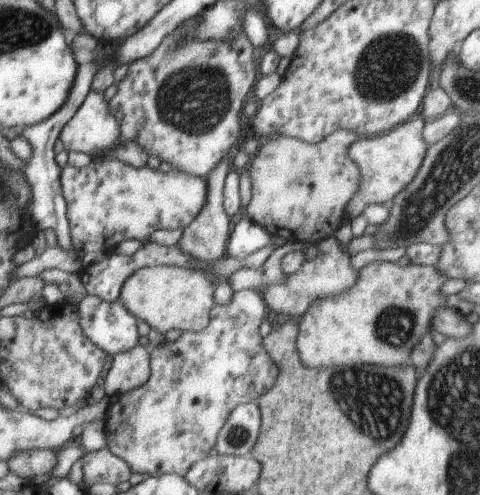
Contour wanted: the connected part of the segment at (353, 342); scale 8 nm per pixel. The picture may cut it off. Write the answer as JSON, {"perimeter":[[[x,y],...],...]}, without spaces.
{"perimeter":[[[372,261],[360,268],[358,282],[340,294],[332,294],[330,298],[316,300],[302,316],[298,318],[298,336],[296,350],[300,362],[310,368],[328,368],[328,366],[344,366],[344,364],[380,364],[380,366],[402,366],[409,364],[408,358],[420,338],[429,332],[432,316],[438,312],[436,308],[447,306],[447,296],[440,290],[444,281],[448,280],[438,268],[414,264],[402,266],[398,262]]]}

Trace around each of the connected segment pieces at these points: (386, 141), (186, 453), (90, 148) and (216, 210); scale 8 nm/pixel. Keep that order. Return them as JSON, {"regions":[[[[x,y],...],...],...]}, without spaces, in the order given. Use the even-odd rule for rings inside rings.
{"regions":[[[[417,115],[387,133],[360,137],[359,140],[350,144],[348,154],[360,170],[360,186],[356,196],[350,198],[344,218],[352,219],[362,214],[364,208],[370,204],[392,202],[392,198],[396,198],[414,180],[422,158],[428,150],[428,144],[422,138],[424,122],[425,119]]],[[[243,289],[235,292],[232,296],[232,300],[228,304],[214,305],[210,312],[210,322],[204,330],[201,331],[184,331],[182,336],[176,341],[162,341],[158,346],[151,348],[151,360],[150,360],[150,376],[148,382],[144,383],[144,386],[128,392],[128,394],[122,394],[122,396],[116,397],[111,402],[105,423],[105,435],[107,440],[107,447],[112,451],[112,454],[121,458],[130,466],[130,470],[138,472],[138,474],[148,474],[150,476],[164,476],[164,474],[176,474],[176,476],[186,477],[191,470],[191,467],[197,460],[205,459],[208,456],[208,452],[214,448],[216,444],[216,438],[218,438],[218,432],[222,430],[222,426],[226,424],[228,420],[228,414],[232,412],[236,406],[258,401],[258,398],[265,392],[268,392],[276,384],[278,378],[278,367],[274,364],[274,361],[264,352],[264,346],[262,346],[262,336],[258,332],[260,324],[265,320],[264,314],[266,314],[266,302],[259,291],[259,289]]],[[[92,92],[84,99],[76,114],[60,130],[58,139],[66,152],[82,152],[94,156],[102,150],[116,151],[120,124],[110,114],[110,104],[104,93]]],[[[224,156],[224,158],[220,160],[220,164],[206,176],[209,188],[206,204],[202,206],[202,210],[198,212],[198,216],[186,226],[185,231],[178,241],[180,250],[182,250],[184,254],[194,256],[206,269],[209,269],[213,266],[214,262],[220,260],[227,254],[226,247],[234,219],[224,212],[223,190],[226,177],[230,171],[230,161],[231,158],[229,158],[229,156]]]]}

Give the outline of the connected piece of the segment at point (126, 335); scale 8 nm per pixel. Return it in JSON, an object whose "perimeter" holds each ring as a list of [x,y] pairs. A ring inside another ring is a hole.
{"perimeter":[[[87,294],[77,304],[77,311],[84,336],[96,348],[100,348],[104,354],[122,354],[138,344],[140,335],[138,334],[137,318],[134,318],[132,314],[128,314],[128,310],[122,306],[119,300],[106,302],[98,296]]]}

